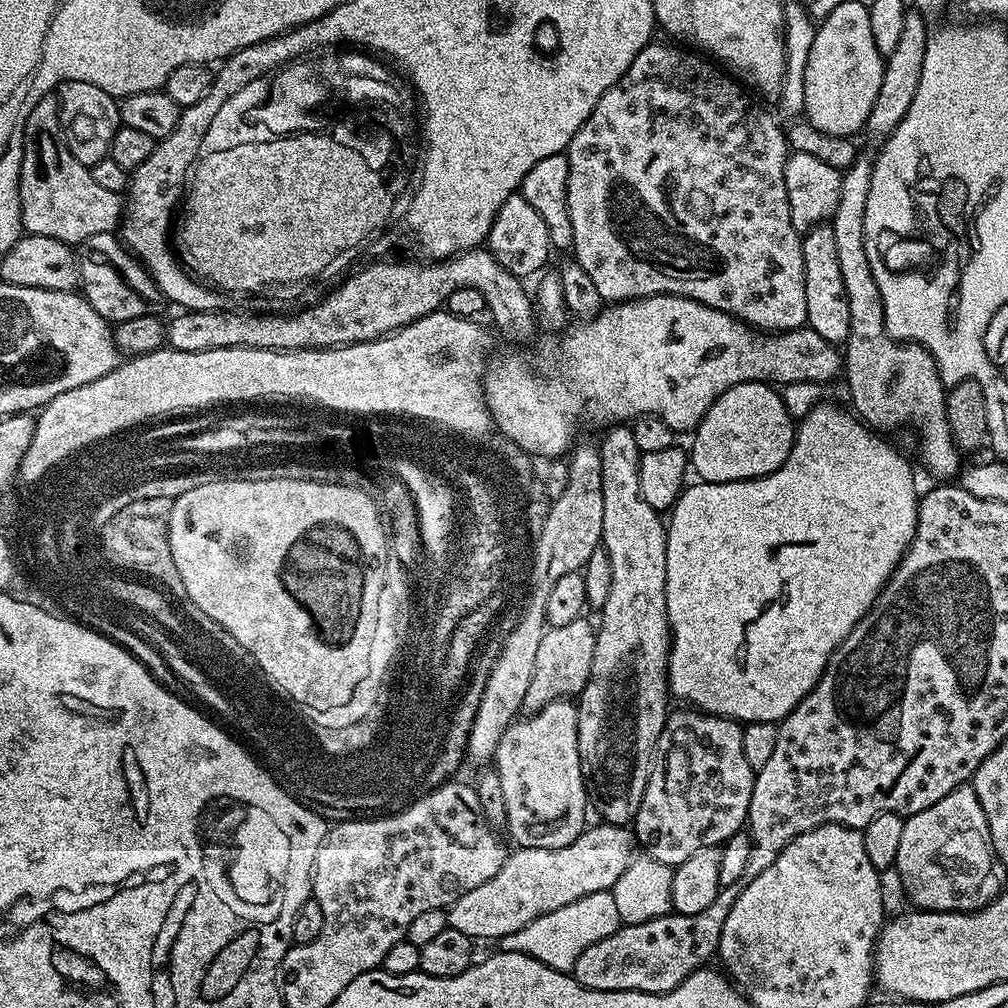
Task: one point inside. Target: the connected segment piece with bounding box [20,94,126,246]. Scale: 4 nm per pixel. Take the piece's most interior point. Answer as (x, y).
(59, 199)

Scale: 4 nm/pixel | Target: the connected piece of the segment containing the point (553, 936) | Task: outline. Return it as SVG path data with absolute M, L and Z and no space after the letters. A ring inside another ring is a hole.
M611 891L599 892L578 898L578 902L562 906L562 910L550 910L550 914L534 918L534 922L530 922L522 930L505 936L502 944L507 951L524 952L554 970L571 973L578 958L582 958L582 950L590 950L590 946L594 946L594 942L602 942L602 938L610 938L610 934L617 932L620 927L618 906Z

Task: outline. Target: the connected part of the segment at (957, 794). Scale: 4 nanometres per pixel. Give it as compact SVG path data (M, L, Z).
M970 786L955 789L934 806L907 817L902 826L902 843L898 846L895 871L913 900L915 907L930 912L977 912L996 899L1005 887L1006 870L994 850L986 810L978 802L978 794Z

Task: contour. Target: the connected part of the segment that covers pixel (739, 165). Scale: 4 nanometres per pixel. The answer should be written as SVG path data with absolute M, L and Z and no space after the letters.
M648 43L638 54L638 58L630 62L628 72L622 74L620 81L610 86L610 90L606 90L602 98L598 98L598 106L594 106L590 118L586 118L578 134L574 134L574 138L568 143L568 209L570 222L574 225L571 251L576 264L586 270L586 275L594 281L601 301L604 302L641 300L647 296L685 296L714 310L728 312L735 320L741 320L749 328L765 334L794 332L805 327L808 323L806 270L800 245L802 236L790 218L790 202L786 198L786 162L790 147L781 121L775 115L772 117L766 109L759 108L751 100L753 97L731 75L725 74L707 59L671 43L656 43Z

